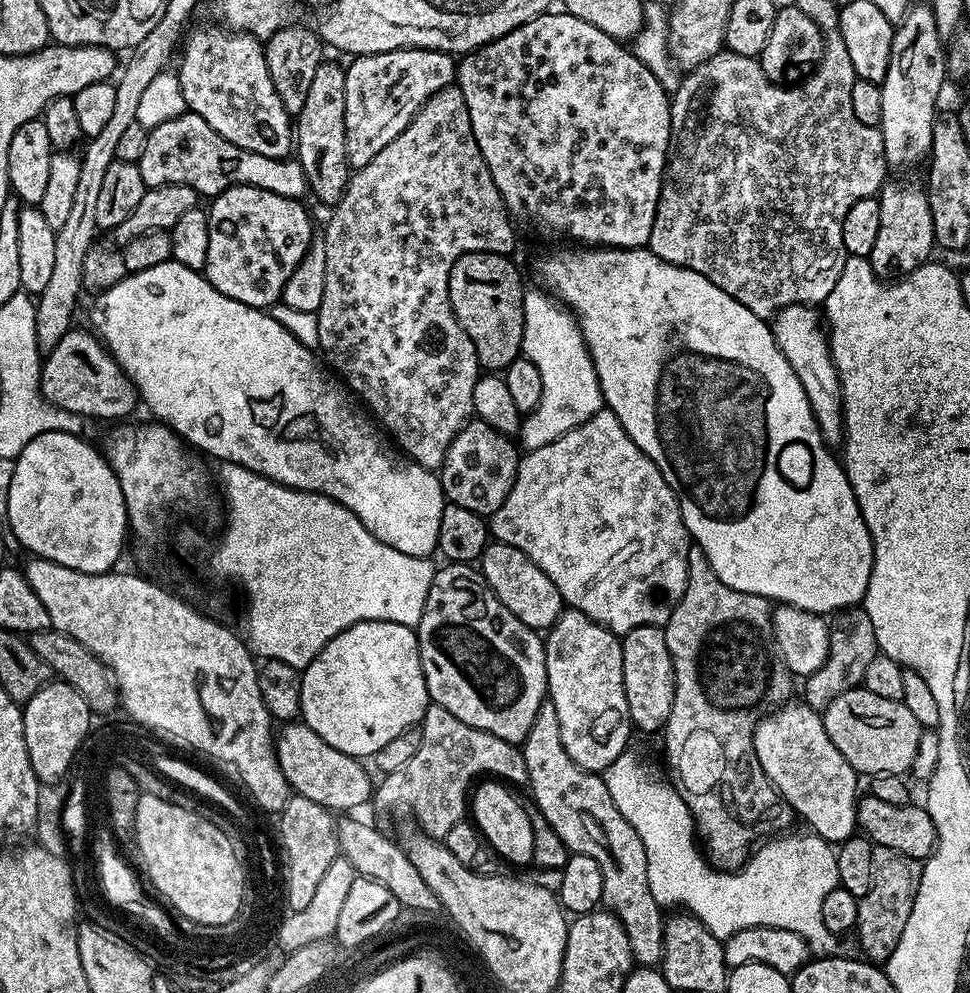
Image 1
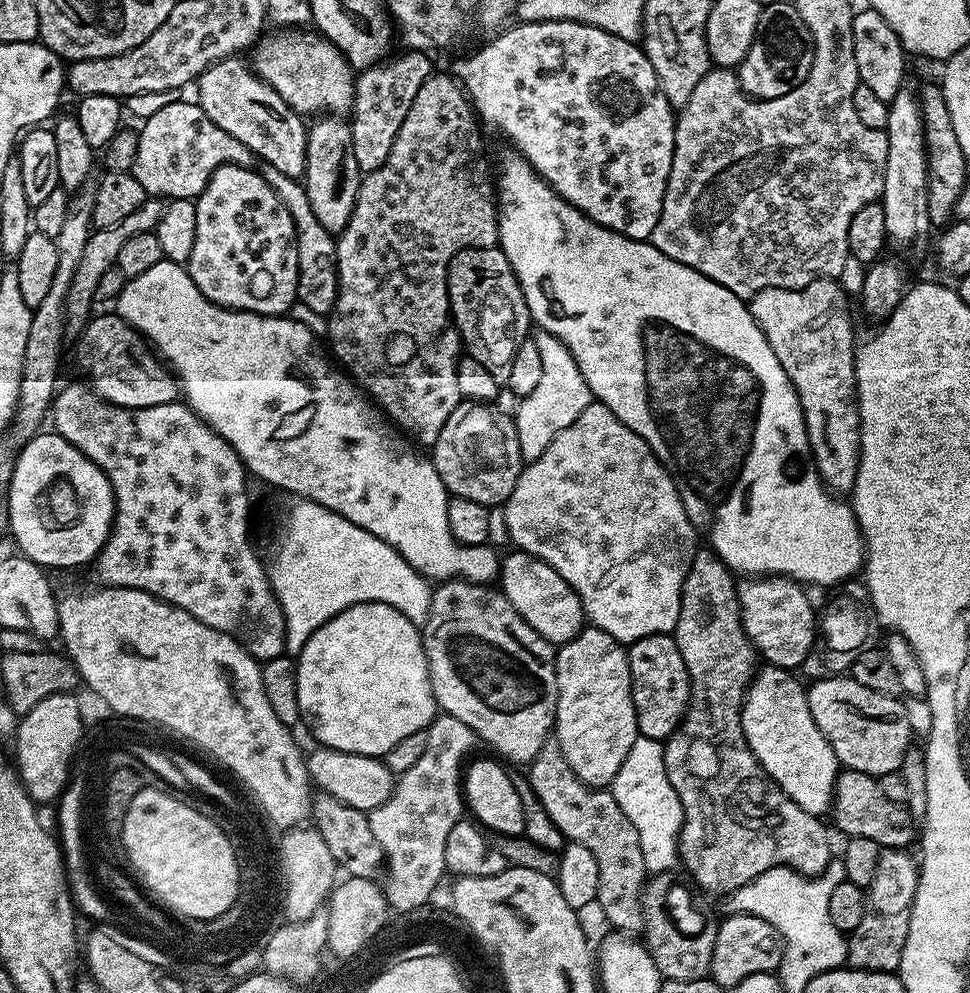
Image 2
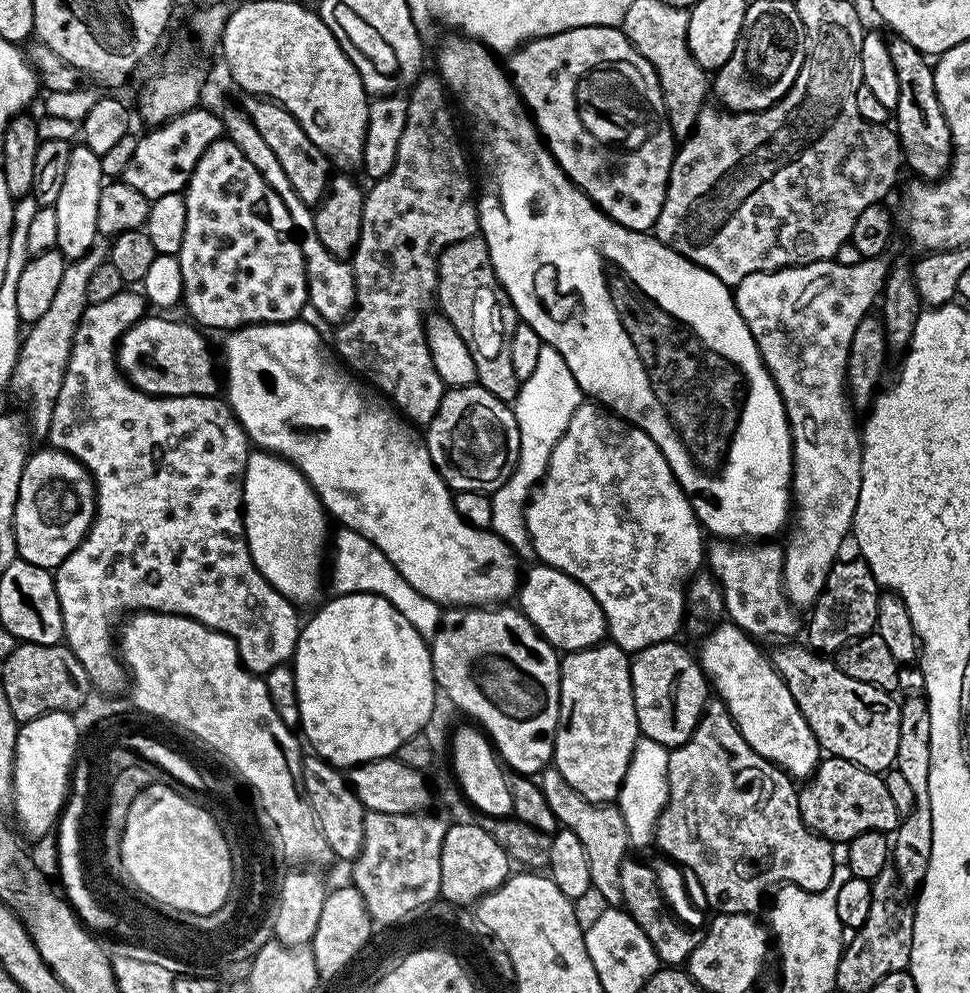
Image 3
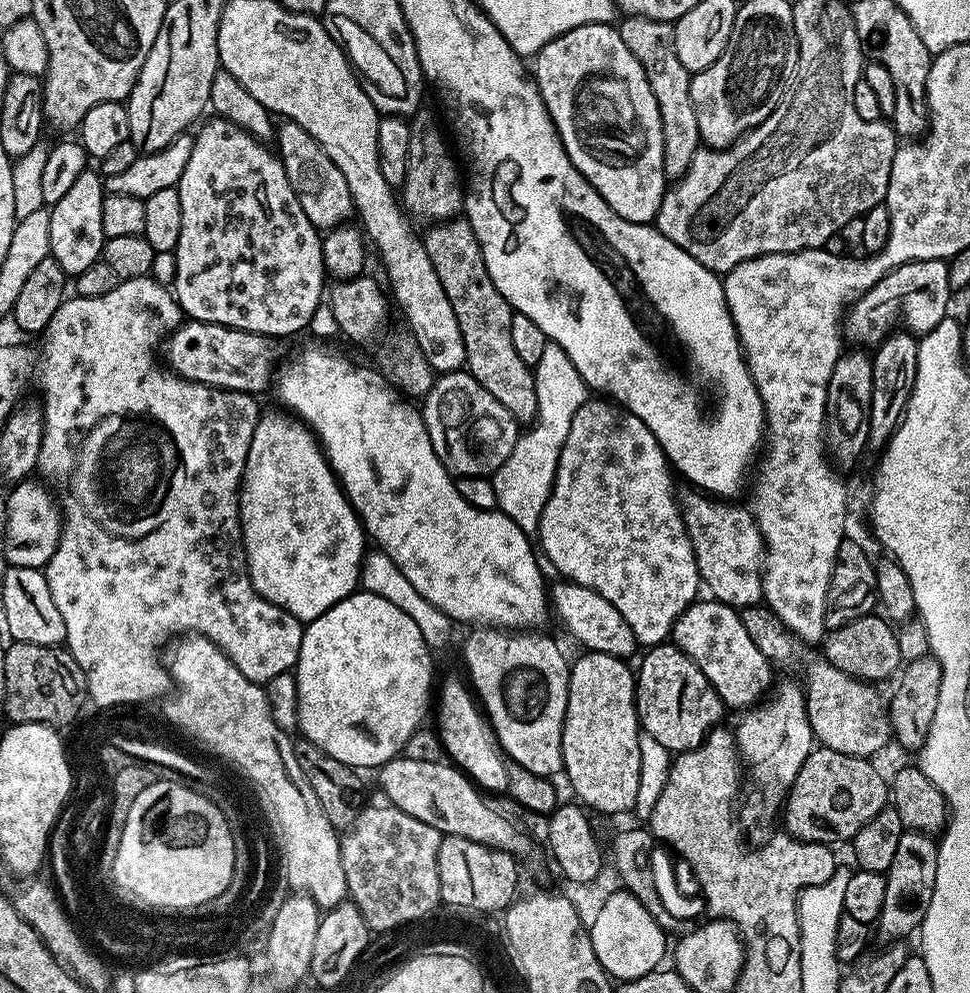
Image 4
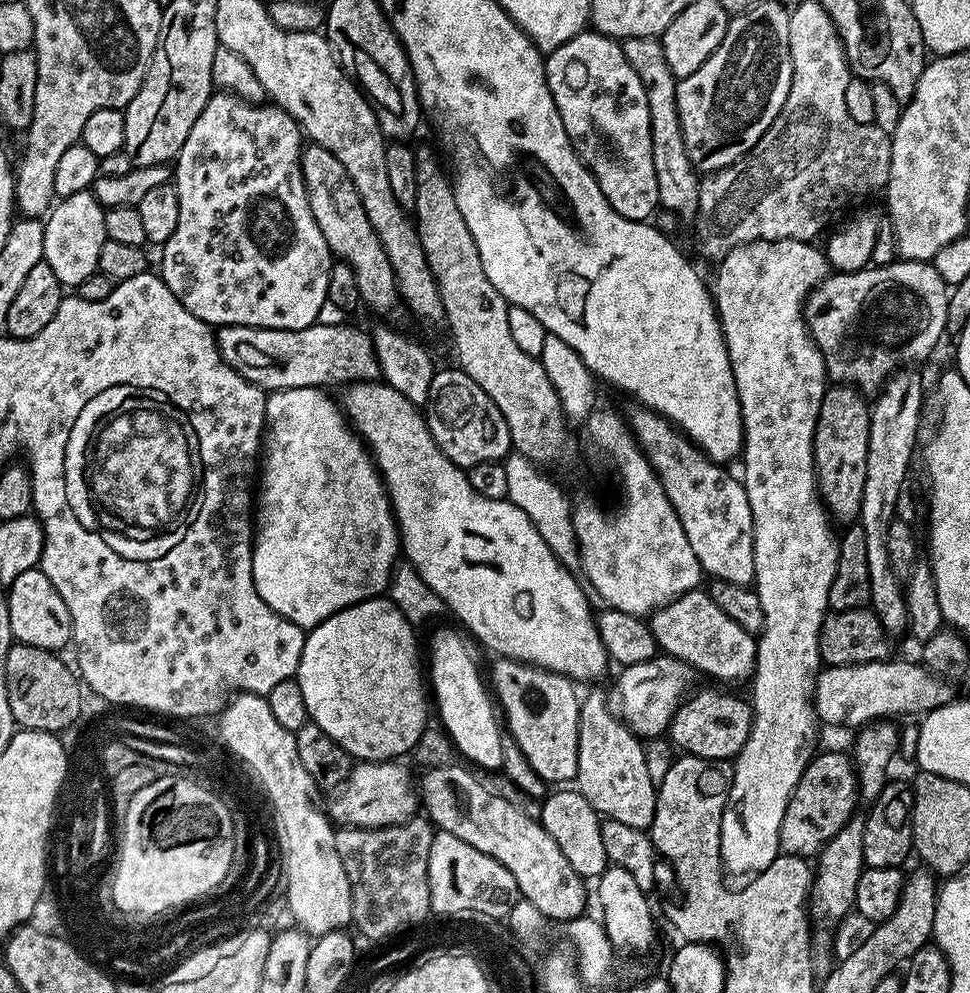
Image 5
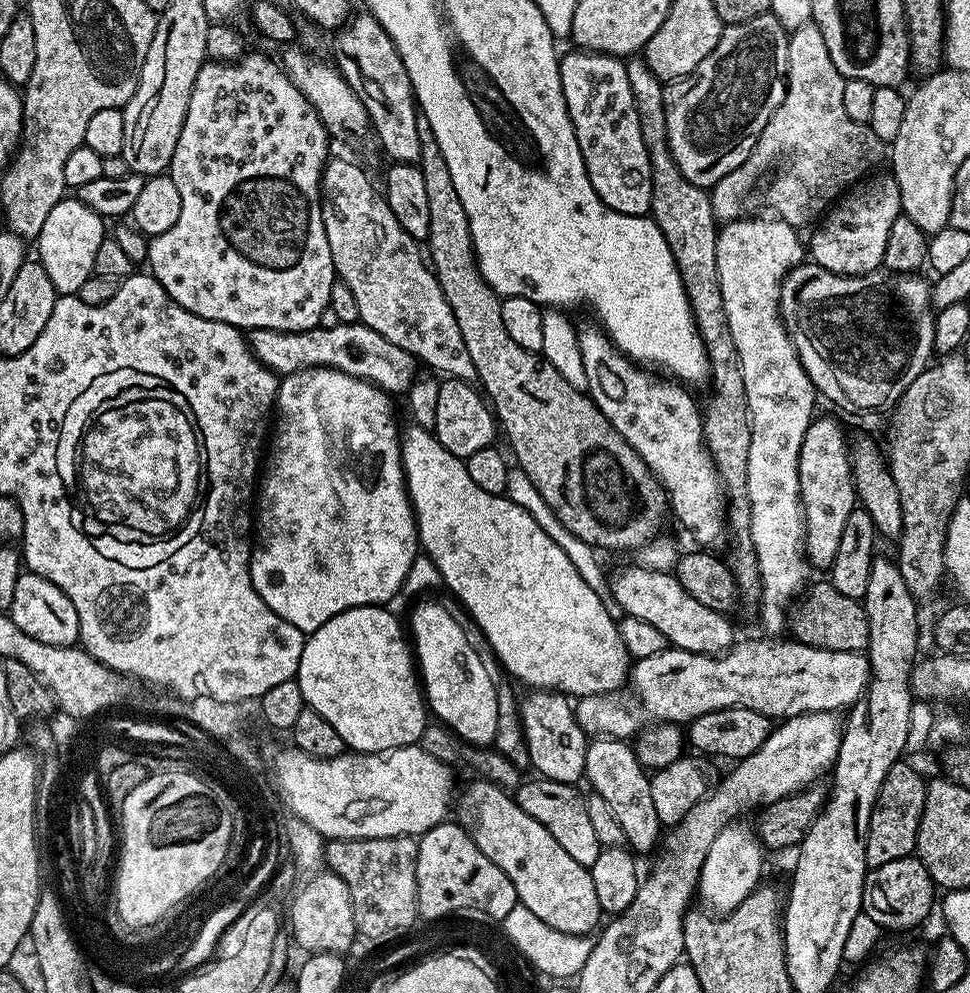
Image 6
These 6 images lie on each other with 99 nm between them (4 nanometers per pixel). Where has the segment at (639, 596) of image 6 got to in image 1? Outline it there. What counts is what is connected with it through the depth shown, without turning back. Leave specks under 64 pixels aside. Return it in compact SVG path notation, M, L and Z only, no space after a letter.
M789 702L769 712L756 723L754 750L770 782L792 807L793 813L812 827L809 829L815 835L833 846L839 846L854 835L858 828L858 774L850 762L842 758L838 746L830 742L823 715L817 709L803 702Z

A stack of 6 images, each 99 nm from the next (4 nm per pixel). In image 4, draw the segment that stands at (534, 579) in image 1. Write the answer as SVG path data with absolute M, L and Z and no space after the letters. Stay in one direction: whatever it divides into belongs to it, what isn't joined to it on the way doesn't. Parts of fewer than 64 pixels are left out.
M560 582L564 584L551 585L550 604L554 609L554 616L560 619L560 624L581 644L581 649L590 652L601 652L621 658L628 658L632 651L638 648L634 638L634 630L626 626L626 618L602 598L594 590L590 590L581 584Z

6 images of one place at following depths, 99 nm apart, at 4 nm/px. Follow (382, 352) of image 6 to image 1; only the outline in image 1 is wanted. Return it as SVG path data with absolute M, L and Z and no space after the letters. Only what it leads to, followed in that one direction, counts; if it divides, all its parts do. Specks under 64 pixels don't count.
M68 331L43 357L40 366L40 393L49 404L96 420L120 422L138 408L136 387L105 348L103 340L91 331Z

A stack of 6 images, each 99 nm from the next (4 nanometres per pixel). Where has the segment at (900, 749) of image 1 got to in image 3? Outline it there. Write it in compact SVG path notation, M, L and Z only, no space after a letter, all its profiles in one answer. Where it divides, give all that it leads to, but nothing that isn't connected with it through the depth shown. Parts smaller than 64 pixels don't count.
M796 642L781 643L777 647L781 648L776 653L771 653L770 659L772 665L779 670L786 686L790 686L790 694L794 694L794 702L798 702L798 710L802 710L821 749L829 756L846 758L871 772L887 773L895 765L898 754L900 704L895 700L897 697L866 682L858 682L858 678L850 678L850 674L843 672L835 659L813 652L803 643L800 643L801 645L792 643Z

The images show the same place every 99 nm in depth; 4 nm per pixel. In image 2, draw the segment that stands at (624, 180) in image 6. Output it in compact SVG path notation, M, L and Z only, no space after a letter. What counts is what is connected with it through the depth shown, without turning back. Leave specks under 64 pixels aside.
M530 20L516 22L513 28L507 28L503 29L505 32L501 36L494 37L481 52L476 52L456 64L455 79L462 85L475 115L480 115L490 127L497 128L516 147L513 149L527 160L529 166L563 200L570 202L582 214L631 240L648 240L654 226L658 226L658 218L662 214L666 182L670 178L670 166L674 158L676 116L666 94L662 94L660 83L654 74L654 66L650 66L643 47L637 46L633 41L618 38L612 32L596 28L593 24L583 24L577 20Z

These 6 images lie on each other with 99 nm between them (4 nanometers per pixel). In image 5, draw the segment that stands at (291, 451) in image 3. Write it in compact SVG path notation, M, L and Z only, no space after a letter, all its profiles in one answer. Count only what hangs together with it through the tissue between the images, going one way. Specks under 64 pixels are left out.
M369 382L347 385L343 392L342 411L350 421L351 427L366 441L366 447L371 452L373 460L376 461L376 468L384 479L385 488L388 489L388 501L392 503L392 514L396 517L396 526L400 530L403 559L411 564L414 571L422 578L422 582L426 582L426 586L430 586L430 590L434 590L434 594L438 594L438 598L442 598L445 609L449 613L453 612L473 632L471 635L484 648L486 646L490 651L497 652L495 654L497 657L505 660L521 660L523 664L535 664L538 668L545 668L567 676L573 682L598 679L607 670L608 664L610 665L610 657L596 625L597 617L594 615L589 593L586 591L585 585L573 573L569 572L563 562L552 553L550 546L546 546L546 542L542 538L542 534L538 534L534 522L530 522L530 518L526 518L526 514L522 514L522 510L518 510L518 506L514 506L508 499L482 498L482 494L478 494L478 490L474 490L474 486L470 486L467 471L459 468L454 462L450 462L450 458L446 458L446 454L442 454L442 450L436 445L430 434L425 413L417 405L402 398L402 394L398 394L398 390L389 388L383 382Z

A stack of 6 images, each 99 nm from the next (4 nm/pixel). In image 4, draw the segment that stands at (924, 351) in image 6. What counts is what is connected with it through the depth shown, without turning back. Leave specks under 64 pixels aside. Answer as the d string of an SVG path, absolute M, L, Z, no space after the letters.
M915 260L903 264L886 274L863 296L852 301L842 320L842 336L849 345L859 346L864 350L872 350L883 343L893 332L901 320L903 327L913 334L923 334L934 330L938 322L949 315L948 303L954 296L950 286L948 265L943 260Z

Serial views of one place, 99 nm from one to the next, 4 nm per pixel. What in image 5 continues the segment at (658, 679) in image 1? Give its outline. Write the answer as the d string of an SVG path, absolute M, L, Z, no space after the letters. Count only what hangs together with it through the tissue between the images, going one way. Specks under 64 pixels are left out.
M704 688L701 692L695 692L681 703L671 724L668 725L667 735L671 743L681 753L703 760L731 761L742 750L752 729L751 703L747 699L739 700L728 692L719 692L716 688Z

